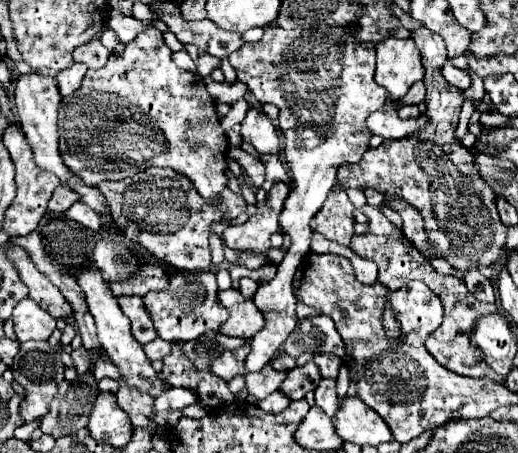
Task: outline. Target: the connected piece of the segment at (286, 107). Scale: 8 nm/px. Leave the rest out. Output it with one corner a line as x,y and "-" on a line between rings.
266,28
260,42
248,42
230,54
230,64
240,82
246,82
258,102
270,102
280,108
278,126
282,132
282,160
292,174
292,190
284,204
282,230
290,234
292,246
278,264
274,280
258,286
254,304
264,314
264,328
250,338
250,354
246,356
246,374
260,372
266,356
272,358
286,336
294,330
296,300
292,294
292,278
298,264
310,250
310,220
322,208
328,192
336,186
336,172
346,162
360,162
374,136
366,126
366,118
378,110
388,92
374,82
376,52
372,46
356,44
354,36
342,28

